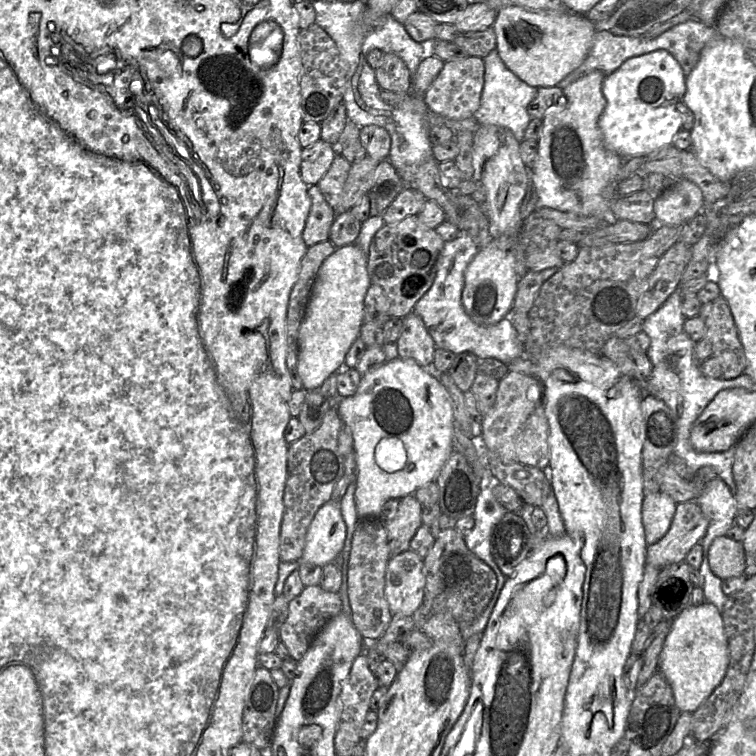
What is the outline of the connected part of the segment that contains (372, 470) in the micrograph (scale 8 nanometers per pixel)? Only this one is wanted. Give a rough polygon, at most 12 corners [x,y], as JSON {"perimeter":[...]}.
{"perimeter":[[397,358],[336,411],[359,518],[435,481],[453,406],[432,366]]}

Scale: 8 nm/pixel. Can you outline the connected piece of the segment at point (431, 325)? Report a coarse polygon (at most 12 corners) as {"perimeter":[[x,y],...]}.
{"perimeter":[[445,242],[413,312],[436,348],[509,364],[525,356],[511,319],[483,326],[462,303],[479,249]]}

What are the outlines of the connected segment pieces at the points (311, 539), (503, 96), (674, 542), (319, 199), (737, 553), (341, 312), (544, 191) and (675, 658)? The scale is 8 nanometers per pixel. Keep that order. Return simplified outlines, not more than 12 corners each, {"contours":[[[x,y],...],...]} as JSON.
{"contours":[[[340,502],[325,503],[308,527],[300,560],[318,566],[343,549]],[[484,59],[484,87],[474,117],[510,130],[521,142],[538,88],[504,64]],[[695,501],[677,504],[646,565],[684,561],[709,521]],[[318,185],[309,186],[303,230],[308,248],[329,240],[337,216]],[[726,536],[709,547],[708,561],[721,580],[741,576],[743,545]],[[354,243],[320,267],[299,330],[298,373],[318,390],[364,323],[372,284]],[[606,75],[563,90],[531,168],[538,209],[613,219]],[[689,605],[671,622],[657,671],[694,712],[729,664],[720,610]]]}

